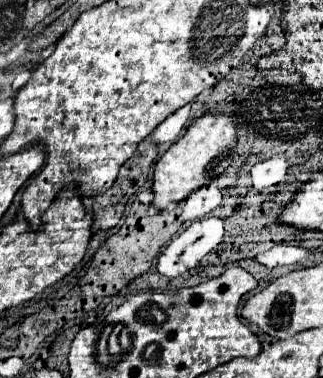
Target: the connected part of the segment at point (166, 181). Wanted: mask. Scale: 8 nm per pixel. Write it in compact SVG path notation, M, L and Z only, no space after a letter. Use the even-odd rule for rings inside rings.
M207 113L199 117L191 127L187 127L185 135L173 143L157 161L153 171L153 207L165 209L171 203L179 203L187 199L195 189L209 185L215 177L219 177L231 163L231 155L235 149L235 125L231 117L223 113Z

